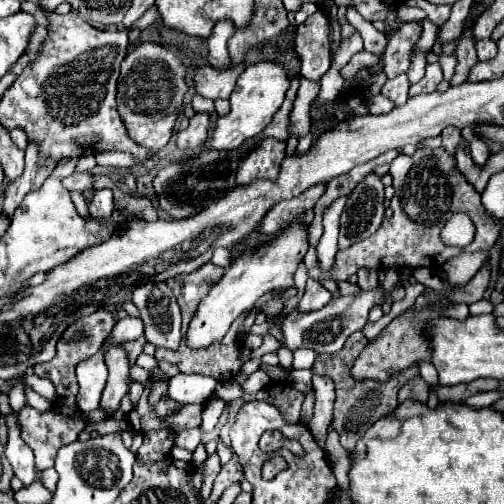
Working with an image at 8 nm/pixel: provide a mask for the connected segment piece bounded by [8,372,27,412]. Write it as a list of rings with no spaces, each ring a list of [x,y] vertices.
[[[23,372],[19,375],[20,377],[20,381],[14,385],[9,394],[9,404],[11,406],[11,408],[18,412],[19,410],[21,410],[24,406],[26,406],[26,396],[24,393],[25,390],[25,381],[23,380],[23,378],[26,376],[26,373]]]

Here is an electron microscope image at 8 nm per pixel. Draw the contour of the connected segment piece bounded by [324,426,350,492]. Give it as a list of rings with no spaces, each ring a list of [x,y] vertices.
[[[330,426],[328,428],[328,438],[326,438],[326,446],[324,446],[326,454],[328,454],[328,460],[330,460],[330,466],[332,466],[332,472],[338,480],[338,486],[346,492],[348,486],[350,486],[350,478],[348,478],[348,470],[350,470],[350,452],[346,452],[342,446],[340,446],[340,440],[338,440],[338,432]]]

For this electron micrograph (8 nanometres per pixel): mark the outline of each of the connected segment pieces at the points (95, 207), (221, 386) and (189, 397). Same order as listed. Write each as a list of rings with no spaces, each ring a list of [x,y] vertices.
[[[100,190],[94,192],[94,200],[88,204],[90,214],[96,218],[110,218],[112,210],[114,210],[114,202],[112,202],[112,190]]]
[[[230,380],[230,382],[218,382],[216,394],[218,394],[220,398],[224,398],[226,402],[232,402],[232,400],[236,400],[236,398],[242,398],[242,396],[244,396],[244,390],[242,390],[234,380]]]
[[[178,372],[174,378],[170,378],[168,394],[182,404],[204,404],[214,394],[214,388],[216,380],[210,376]]]

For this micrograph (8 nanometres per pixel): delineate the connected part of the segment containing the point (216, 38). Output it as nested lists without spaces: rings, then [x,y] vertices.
[[[230,20],[216,24],[212,36],[208,38],[208,62],[216,70],[228,70],[232,66],[230,54],[228,54],[228,38],[234,34],[234,24]]]

